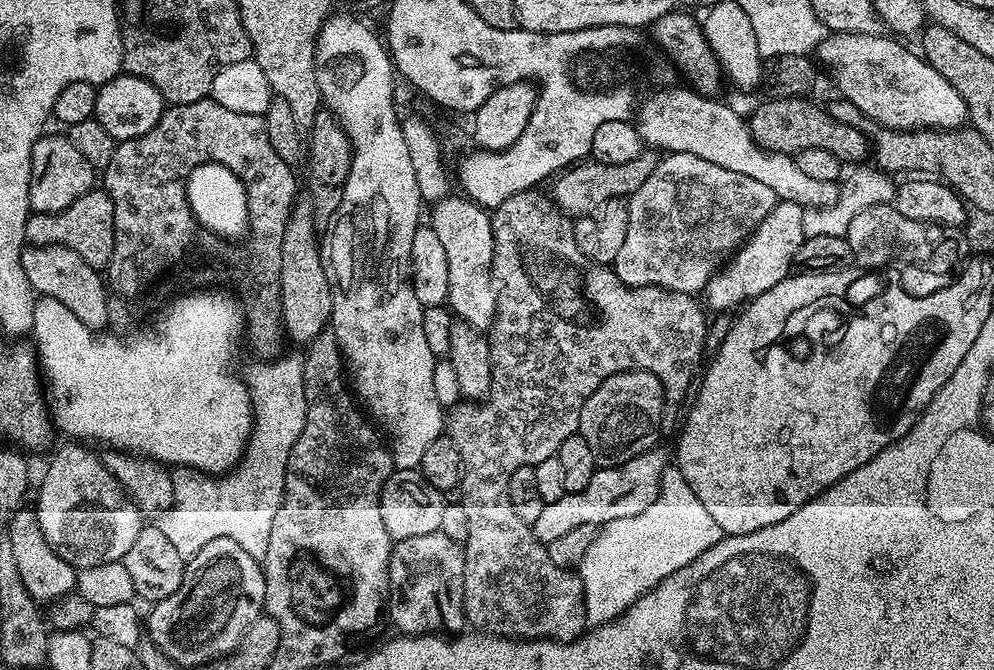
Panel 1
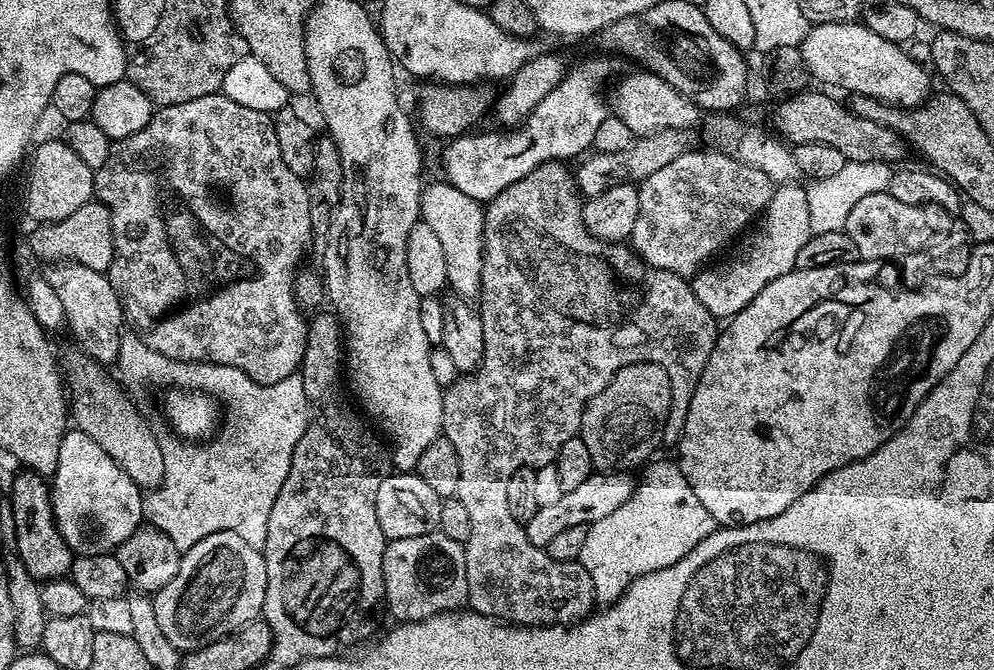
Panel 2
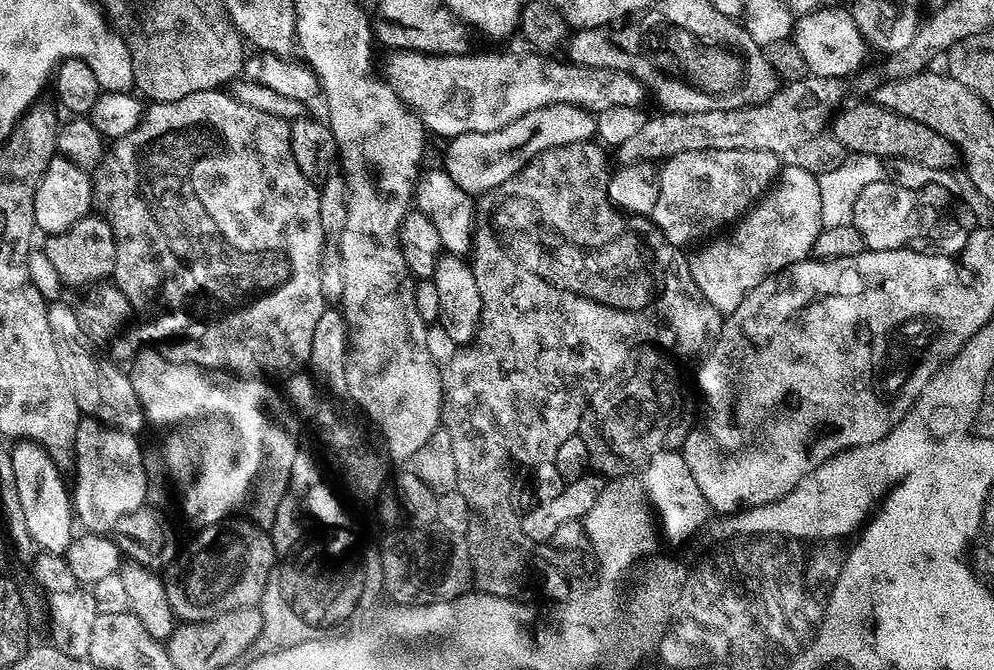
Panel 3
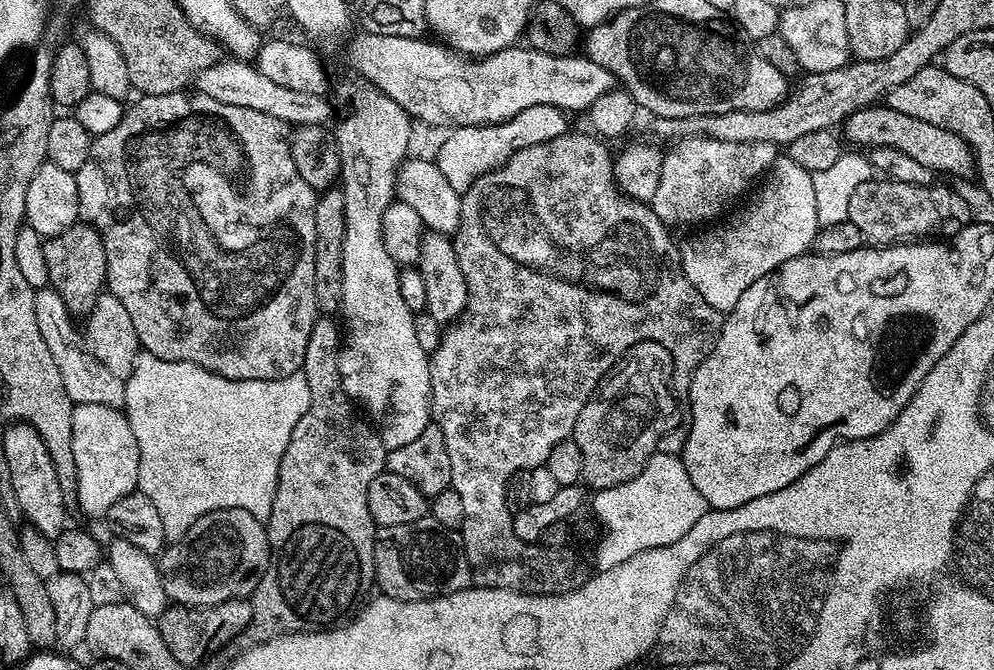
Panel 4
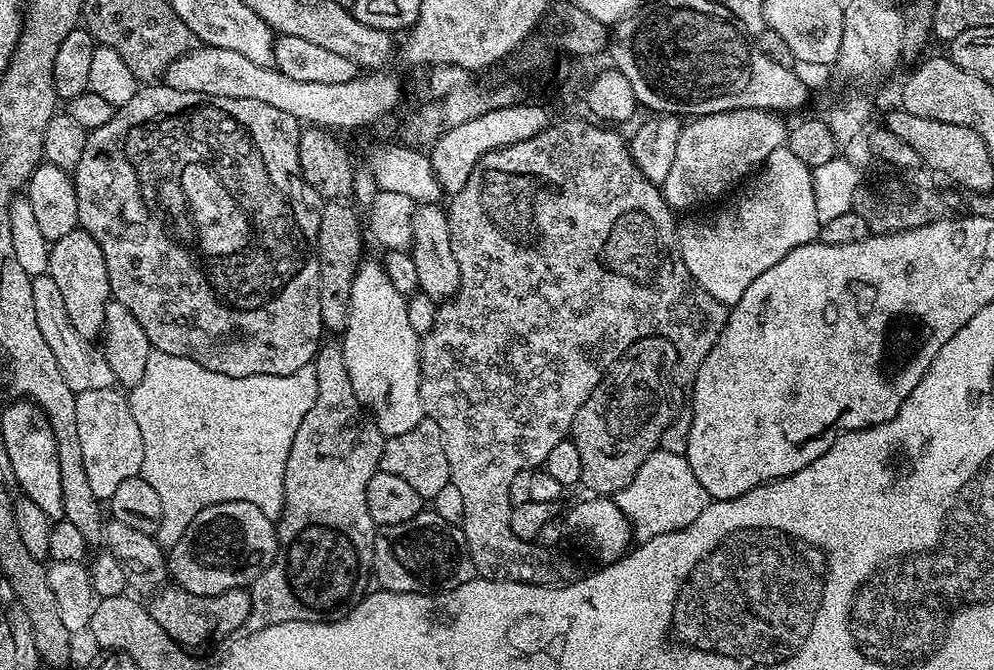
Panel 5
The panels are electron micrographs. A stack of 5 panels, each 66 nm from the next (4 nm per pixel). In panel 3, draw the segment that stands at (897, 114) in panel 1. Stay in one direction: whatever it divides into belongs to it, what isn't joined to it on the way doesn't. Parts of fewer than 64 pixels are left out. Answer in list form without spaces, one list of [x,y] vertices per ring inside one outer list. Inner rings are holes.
[[[831,6],[803,13],[793,25],[792,39],[800,50],[809,73],[824,79],[845,79],[844,76],[859,70],[868,54],[867,44],[854,26],[851,13]]]

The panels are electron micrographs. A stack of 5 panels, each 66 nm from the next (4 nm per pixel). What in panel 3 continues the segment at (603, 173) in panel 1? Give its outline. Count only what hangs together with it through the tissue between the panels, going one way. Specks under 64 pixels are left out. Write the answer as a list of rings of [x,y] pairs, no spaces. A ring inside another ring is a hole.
[[[809,75],[807,79],[794,80],[785,83],[766,102],[761,104],[751,104],[745,108],[735,108],[734,110],[710,110],[709,112],[664,112],[656,116],[653,120],[644,120],[638,131],[626,142],[622,142],[615,149],[618,161],[624,164],[634,164],[637,162],[663,162],[672,156],[677,156],[683,152],[693,152],[694,150],[706,150],[718,148],[720,150],[754,150],[755,152],[774,152],[777,154],[791,153],[810,134],[810,130],[815,129],[816,122],[829,115],[828,108],[835,109],[836,103],[840,100],[839,79],[824,79],[822,77]]]

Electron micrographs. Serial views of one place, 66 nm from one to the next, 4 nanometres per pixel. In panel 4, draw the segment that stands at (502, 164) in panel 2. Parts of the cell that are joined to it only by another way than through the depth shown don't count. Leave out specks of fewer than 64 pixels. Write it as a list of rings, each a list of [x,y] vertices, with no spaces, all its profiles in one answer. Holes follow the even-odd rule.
[[[527,108],[514,114],[501,124],[481,124],[475,128],[454,128],[440,144],[434,155],[438,170],[442,170],[446,182],[454,186],[454,190],[464,193],[478,178],[499,168],[518,150],[528,144],[550,142],[550,138],[558,138],[566,130],[565,113],[558,108]]]

